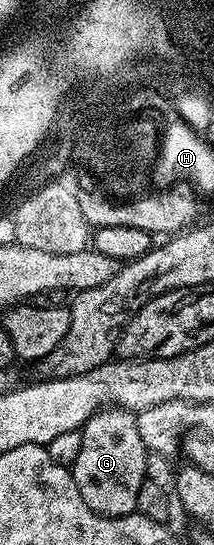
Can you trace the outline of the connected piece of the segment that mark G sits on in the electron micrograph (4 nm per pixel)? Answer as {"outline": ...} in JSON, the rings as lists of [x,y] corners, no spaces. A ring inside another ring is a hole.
{"outline":[[[110,405],[92,415],[80,430],[83,445],[71,468],[73,480],[91,510],[112,519],[134,514],[137,510],[139,485],[147,477],[145,455],[147,448],[139,437],[137,416],[123,407]]]}

